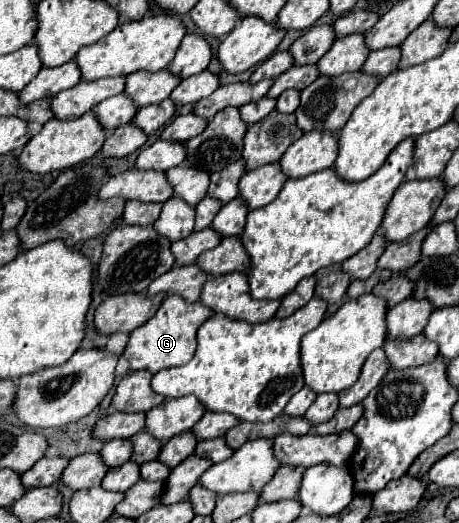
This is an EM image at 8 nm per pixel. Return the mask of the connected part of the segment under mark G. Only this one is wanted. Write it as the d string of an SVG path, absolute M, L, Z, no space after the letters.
M177 293L167 295L167 299L157 309L157 313L145 325L137 327L129 337L129 343L123 351L123 357L129 361L131 371L147 369L151 373L157 373L167 367L185 365L197 349L197 329L203 321L207 321L211 317L211 313L213 311L207 305L203 305L201 301L187 303Z

